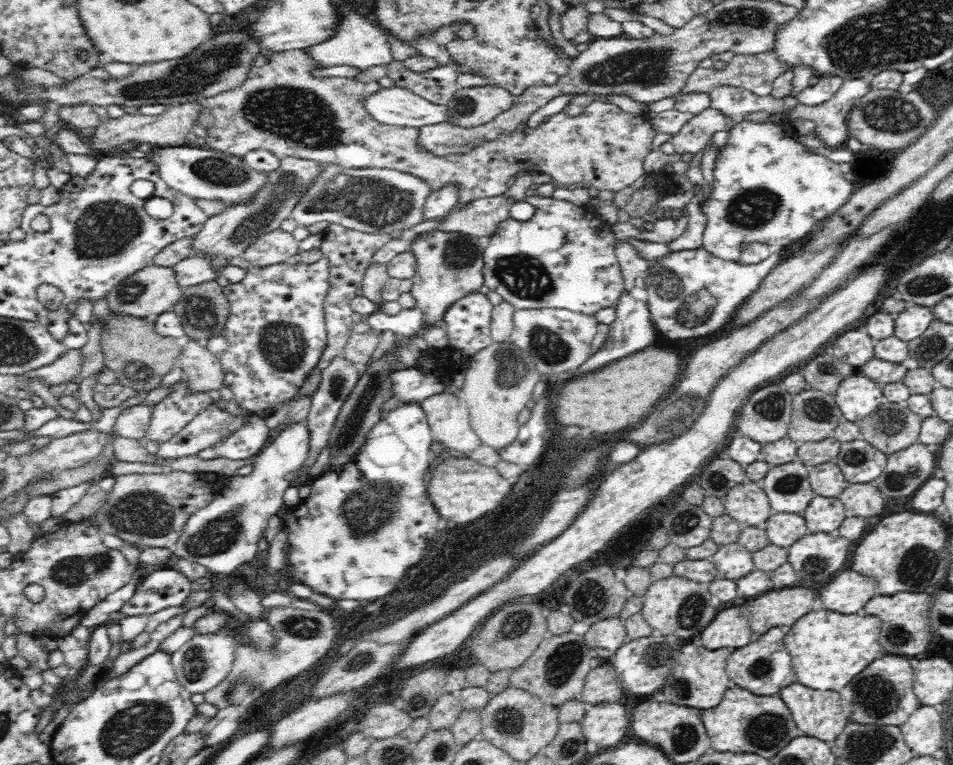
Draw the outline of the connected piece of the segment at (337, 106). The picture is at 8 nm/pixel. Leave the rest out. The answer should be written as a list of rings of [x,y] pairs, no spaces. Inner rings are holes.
[[[299,49],[275,52],[264,66],[251,68],[246,82],[234,90],[215,94],[212,98],[215,126],[207,130],[206,148],[239,157],[251,150],[266,149],[280,160],[293,156],[318,163],[336,163],[346,169],[398,170],[419,178],[430,193],[444,186],[453,186],[457,190],[458,204],[500,196],[507,189],[504,184],[509,178],[528,169],[550,174],[561,186],[577,183],[615,193],[640,180],[647,173],[644,162],[654,150],[654,136],[657,131],[649,122],[649,114],[635,115],[615,104],[595,101],[586,104],[578,118],[568,120],[568,114],[560,111],[551,115],[544,124],[530,127],[527,121],[520,122],[514,130],[504,131],[495,139],[485,139],[460,153],[439,155],[420,145],[420,129],[381,124],[368,113],[364,102],[376,91],[382,90],[378,81],[362,82],[356,77],[344,76],[314,76],[314,72],[322,70],[322,67],[322,62],[316,61],[308,49]],[[568,122],[574,122],[572,130],[614,130],[614,134],[570,132]]]

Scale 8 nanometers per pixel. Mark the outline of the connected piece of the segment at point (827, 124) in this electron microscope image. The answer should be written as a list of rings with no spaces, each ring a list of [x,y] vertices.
[[[867,78],[845,80],[830,100],[815,104],[814,106],[800,103],[790,112],[788,119],[806,118],[812,121],[815,125],[814,136],[822,142],[822,148],[843,148],[847,144],[850,136],[848,124],[849,112],[853,106],[856,106],[859,98],[862,98],[869,90]]]

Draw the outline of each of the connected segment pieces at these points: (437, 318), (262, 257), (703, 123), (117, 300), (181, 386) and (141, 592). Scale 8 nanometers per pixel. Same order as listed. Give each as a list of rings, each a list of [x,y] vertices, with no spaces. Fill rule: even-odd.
[[[440,230],[428,231],[418,234],[414,237],[416,242],[412,242],[410,250],[414,253],[417,260],[416,273],[411,278],[410,294],[414,298],[414,308],[422,312],[422,321],[420,328],[412,334],[406,336],[408,340],[422,337],[422,332],[426,328],[443,328],[446,329],[446,316],[448,308],[458,302],[460,298],[478,292],[484,286],[484,255],[483,252],[488,246],[489,237],[478,237],[471,234],[464,234],[460,232],[444,232]]]
[[[278,228],[257,238],[242,256],[253,267],[275,266],[292,261],[298,254],[298,243],[292,233]]]
[[[714,107],[698,113],[683,128],[672,136],[669,141],[674,147],[677,156],[690,152],[696,154],[708,142],[714,132],[720,130],[733,130],[736,123],[734,120],[722,116]]]
[[[150,264],[137,274],[117,283],[108,293],[106,301],[108,310],[111,310],[113,316],[154,320],[159,314],[170,310],[171,306],[180,298],[182,291],[183,289],[178,286],[174,278],[173,269]]]
[[[186,377],[163,387],[168,390],[168,394],[151,408],[144,436],[146,442],[156,442],[159,445],[171,441],[202,410],[214,403],[208,392],[192,389]]]
[[[169,566],[150,571],[139,582],[132,599],[122,608],[124,616],[152,614],[180,606],[195,587],[178,568]]]

